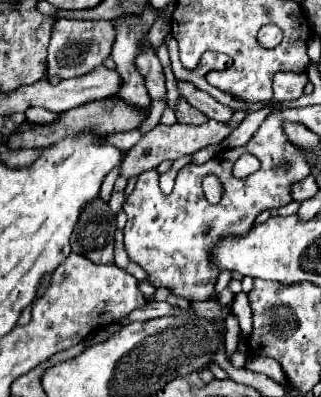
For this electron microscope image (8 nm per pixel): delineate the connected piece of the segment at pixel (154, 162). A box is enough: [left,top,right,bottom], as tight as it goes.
[119,120,231,178]

